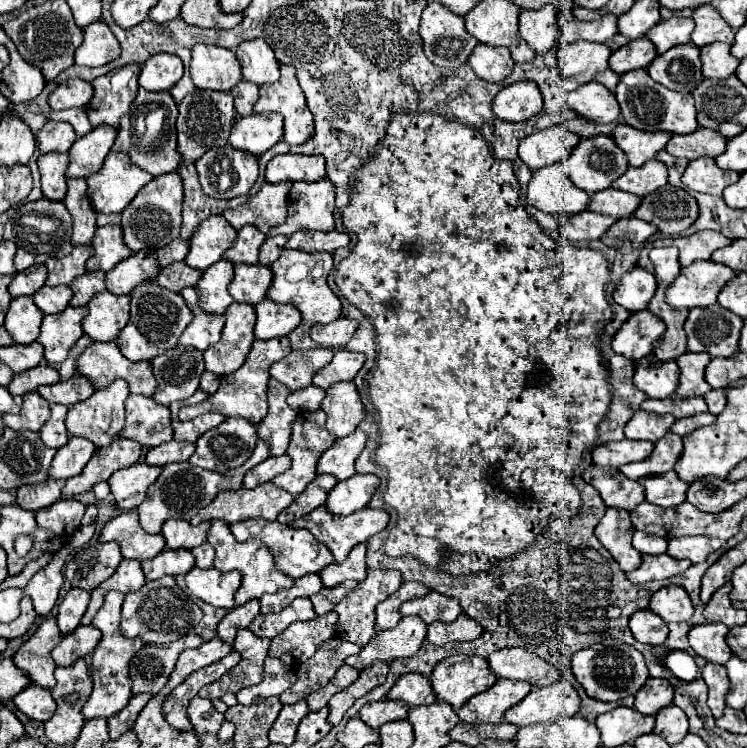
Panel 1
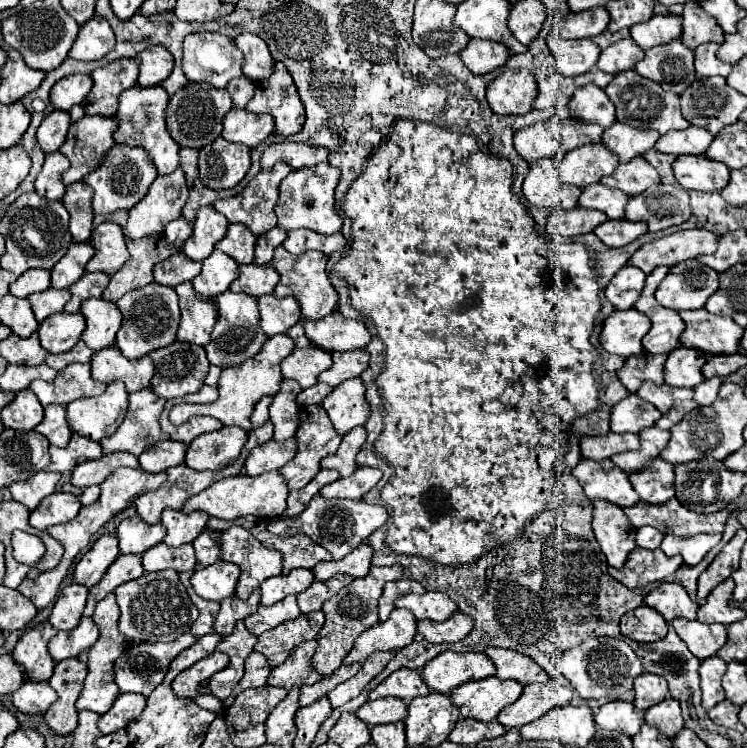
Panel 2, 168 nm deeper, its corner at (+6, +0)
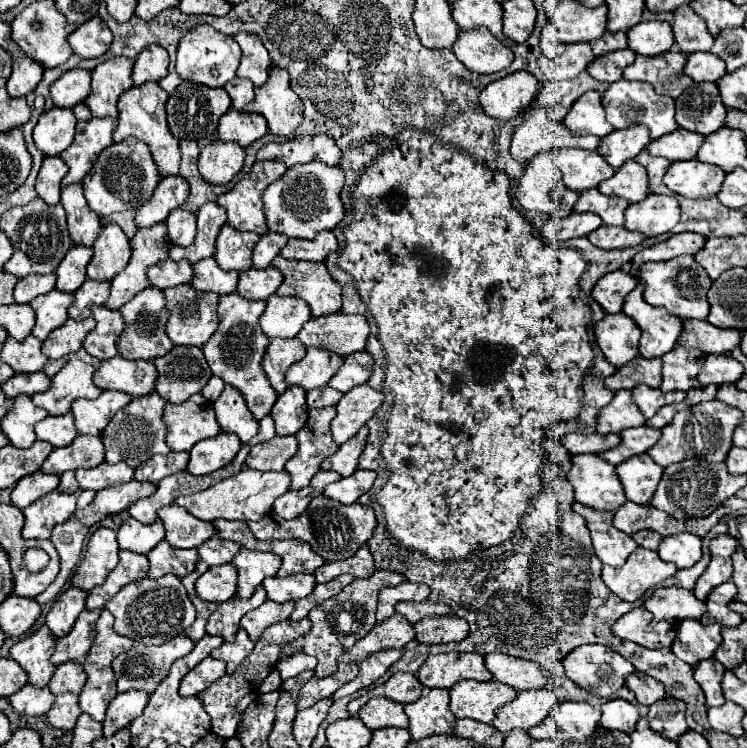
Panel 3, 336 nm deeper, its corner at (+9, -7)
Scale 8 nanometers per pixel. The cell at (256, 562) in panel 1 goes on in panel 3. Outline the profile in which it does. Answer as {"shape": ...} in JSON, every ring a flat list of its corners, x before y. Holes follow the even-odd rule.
{"shape":[[241,548,231,562,239,570,237,596,241,598,251,598,255,588,265,578,277,576,277,570,281,568,281,558,273,552,251,552,247,548]]}

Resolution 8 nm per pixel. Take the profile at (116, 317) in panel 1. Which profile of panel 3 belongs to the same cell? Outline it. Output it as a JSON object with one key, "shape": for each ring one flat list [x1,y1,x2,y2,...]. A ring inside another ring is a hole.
{"shape":[[91,306,91,314,93,314,97,326,83,340,83,348,99,360,115,356,117,354,115,344,123,330,121,314,115,310,107,310,103,306]]}

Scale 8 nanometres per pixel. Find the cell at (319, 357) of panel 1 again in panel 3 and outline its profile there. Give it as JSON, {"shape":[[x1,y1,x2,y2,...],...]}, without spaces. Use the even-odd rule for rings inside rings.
{"shape":[[307,348,307,354,287,370,285,382,287,386,301,386,309,392,327,384,341,364,343,358,339,354,331,354,321,348]]}

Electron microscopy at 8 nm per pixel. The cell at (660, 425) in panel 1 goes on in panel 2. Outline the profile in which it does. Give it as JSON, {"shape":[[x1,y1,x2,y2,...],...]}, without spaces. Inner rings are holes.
{"shape":[[632,393,614,405,610,413,610,429,614,433,638,433,642,427,654,425,660,417,662,413,654,405]]}

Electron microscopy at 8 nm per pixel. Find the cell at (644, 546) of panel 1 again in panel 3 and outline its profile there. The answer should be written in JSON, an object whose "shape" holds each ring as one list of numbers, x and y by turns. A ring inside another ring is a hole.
{"shape":[[641,530,641,532,637,532,637,534,633,536,633,540,635,540,641,548,647,548,647,550,657,550,657,546,659,546,659,542,661,542,659,534,655,534,653,530]]}

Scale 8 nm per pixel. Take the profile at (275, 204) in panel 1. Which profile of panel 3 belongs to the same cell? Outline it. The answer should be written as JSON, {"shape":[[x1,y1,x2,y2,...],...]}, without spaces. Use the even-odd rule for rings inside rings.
{"shape":[[255,162,253,170,239,180,231,192,217,198,217,204,227,210,227,224,241,232,247,230,259,236,267,234,267,224,261,210,261,194,285,172,287,168,283,162]]}

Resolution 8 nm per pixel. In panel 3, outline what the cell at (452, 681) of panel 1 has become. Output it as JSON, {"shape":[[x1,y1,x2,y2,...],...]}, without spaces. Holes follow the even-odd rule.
{"shape":[[447,652,447,654,435,654,429,656,421,670,419,670,419,682,425,688,451,688,459,680,479,680,489,682,493,676,485,668,481,654,459,654,459,652]]}

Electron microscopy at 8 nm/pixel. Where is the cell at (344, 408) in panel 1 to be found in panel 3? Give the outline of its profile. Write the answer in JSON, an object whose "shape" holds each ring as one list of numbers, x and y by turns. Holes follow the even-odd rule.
{"shape":[[367,384,355,386,347,394,343,394,343,398,335,406,337,414,331,422,333,440,339,446,347,442,361,426,367,424,367,420,375,414,381,402,383,402,383,394]]}

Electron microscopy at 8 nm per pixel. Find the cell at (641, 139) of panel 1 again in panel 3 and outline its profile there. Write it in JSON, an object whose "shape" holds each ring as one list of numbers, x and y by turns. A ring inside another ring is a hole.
{"shape":[[631,126,631,130,613,130,611,136,601,138,597,152,617,170,619,166,623,166,627,160,633,160,641,150,645,150,645,146,651,142,649,138,649,130,647,126]]}

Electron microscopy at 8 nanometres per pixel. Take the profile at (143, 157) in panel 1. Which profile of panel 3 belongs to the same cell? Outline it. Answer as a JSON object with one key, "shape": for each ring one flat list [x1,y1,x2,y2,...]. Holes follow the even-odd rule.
{"shape":[[147,82,143,86,135,86,121,94,119,98,119,118,117,118,117,130,113,132,113,142,123,142,123,138,133,136,141,142,145,142,151,150,151,156,157,164,159,176,175,176,179,174,179,140,169,132,167,120,165,120,165,102,169,100,169,94,163,92,157,82]]}

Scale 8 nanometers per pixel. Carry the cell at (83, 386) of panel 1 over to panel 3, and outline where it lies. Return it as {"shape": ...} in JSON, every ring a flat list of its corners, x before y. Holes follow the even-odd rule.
{"shape":[[71,360,63,366,59,374,51,378,51,388,47,392,31,396,31,400,35,406,45,408,49,414,67,414,71,410,73,400,93,400,101,394,101,388,93,384,93,374,93,366,81,360]]}

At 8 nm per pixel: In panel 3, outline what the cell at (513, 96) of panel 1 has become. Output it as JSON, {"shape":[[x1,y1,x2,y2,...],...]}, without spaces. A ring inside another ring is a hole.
{"shape":[[515,72,483,88,479,94,479,102,485,114,509,120,523,114,533,104,539,90,541,86,533,74]]}

